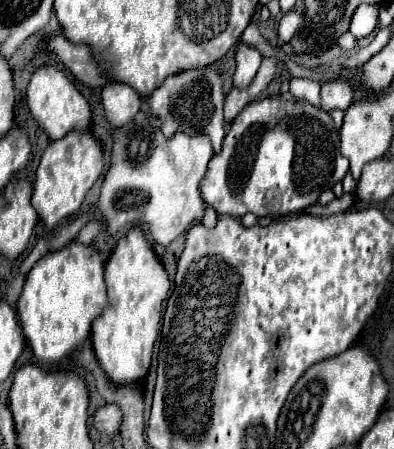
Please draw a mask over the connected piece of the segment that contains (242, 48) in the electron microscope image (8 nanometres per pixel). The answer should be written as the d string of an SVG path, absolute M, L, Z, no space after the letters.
M240 41L240 45L236 47L236 65L238 67L236 67L236 73L234 73L234 85L246 87L254 79L260 63L262 63L260 51L256 47Z

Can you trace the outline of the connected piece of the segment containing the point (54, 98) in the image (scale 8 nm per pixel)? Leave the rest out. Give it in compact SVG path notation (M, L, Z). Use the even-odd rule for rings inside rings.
M40 67L28 85L28 109L38 125L48 133L50 139L60 139L68 131L88 131L92 123L92 109L86 97L76 89L76 85L56 67Z

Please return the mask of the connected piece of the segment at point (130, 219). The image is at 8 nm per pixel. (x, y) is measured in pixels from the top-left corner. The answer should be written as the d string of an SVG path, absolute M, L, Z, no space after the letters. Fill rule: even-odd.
M140 111L130 123L116 127L112 137L110 167L98 201L108 225L108 235L114 235L128 223L142 223L148 225L156 243L168 245L194 223L202 221L206 203L198 185L214 155L208 137L192 137L184 133L164 137L160 119L150 115L150 111Z

